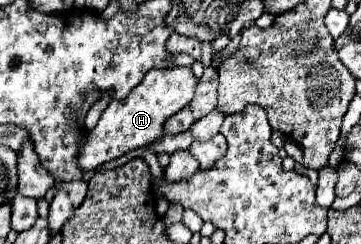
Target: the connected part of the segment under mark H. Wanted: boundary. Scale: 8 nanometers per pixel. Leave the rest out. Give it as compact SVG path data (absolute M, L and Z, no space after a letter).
M188 67L152 69L140 85L136 85L124 101L108 103L98 125L88 133L86 143L78 151L78 167L82 171L96 171L108 161L114 161L134 149L148 147L164 137L162 127L168 117L184 109L194 97L196 77Z

